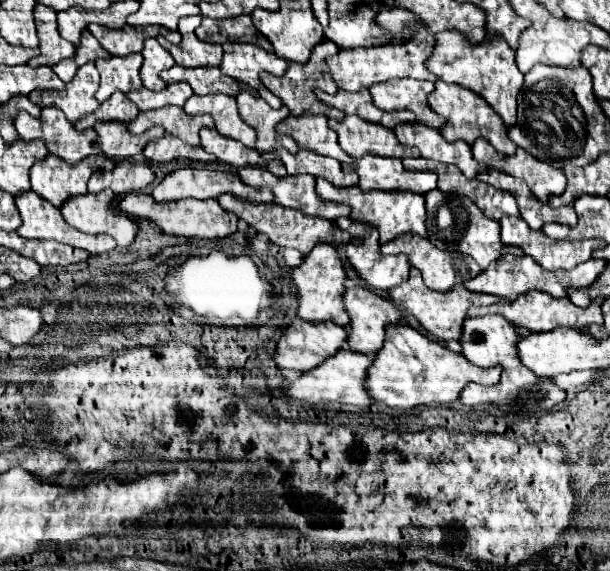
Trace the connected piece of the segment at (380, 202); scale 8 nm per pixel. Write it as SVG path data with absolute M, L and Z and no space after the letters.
M316 178L316 190L318 190L318 196L322 196L322 200L348 204L352 208L352 212L350 212L352 220L372 224L380 232L380 244L386 244L392 238L396 238L400 234L408 234L408 232L426 236L426 224L424 224L426 210L424 210L424 198L420 194L402 192L402 190L398 190L398 192L382 192L382 190L362 192L358 186L336 188L328 180L322 180L322 178Z

